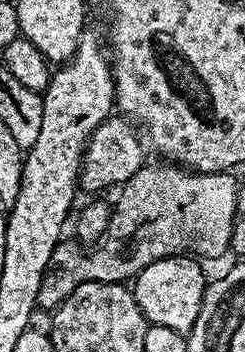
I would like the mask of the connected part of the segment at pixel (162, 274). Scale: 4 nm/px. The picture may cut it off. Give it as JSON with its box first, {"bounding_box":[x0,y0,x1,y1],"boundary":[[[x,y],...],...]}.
{"bounding_box":[131,255,207,333],"boundary":[[[189,255],[164,257],[147,267],[132,282],[131,290],[149,325],[171,327],[171,331],[190,333],[199,319],[205,299],[207,276],[201,270],[202,262]]]}

